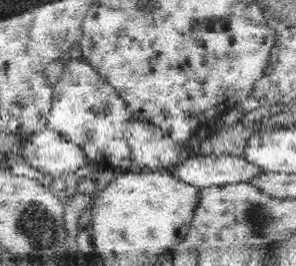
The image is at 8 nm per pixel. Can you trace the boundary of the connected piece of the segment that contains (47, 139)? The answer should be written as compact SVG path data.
M45 128L39 132L23 134L17 138L23 146L25 162L45 175L63 176L88 164L79 146L73 145L55 130Z

